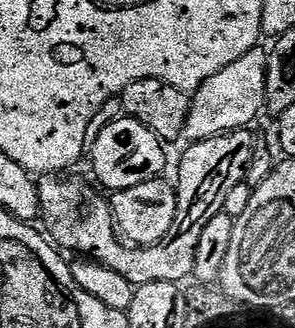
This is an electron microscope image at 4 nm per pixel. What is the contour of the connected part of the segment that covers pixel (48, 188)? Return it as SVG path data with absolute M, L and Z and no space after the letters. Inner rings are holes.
M248 129L236 130L186 145L185 155L181 158L177 215L167 237L154 246L138 248L124 241L113 220L110 199L100 189L92 190L87 183L69 178L73 176L49 176L40 183L44 229L62 251L74 250L77 256L88 256L100 266L119 272L119 276L123 276L123 280L130 282L134 288L152 282L184 283L184 278L188 279L195 268L199 240L207 224L224 211L231 188L246 181L245 173L253 162L253 138L249 133Z

